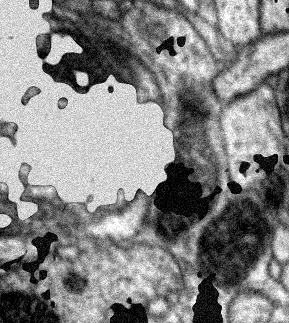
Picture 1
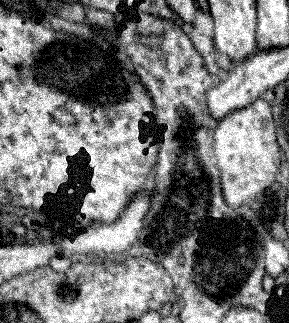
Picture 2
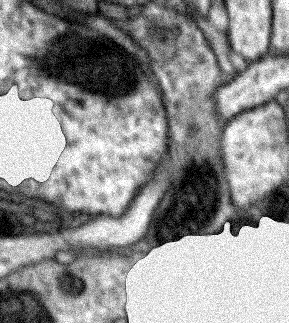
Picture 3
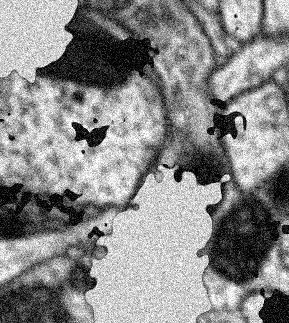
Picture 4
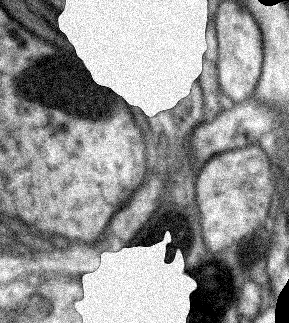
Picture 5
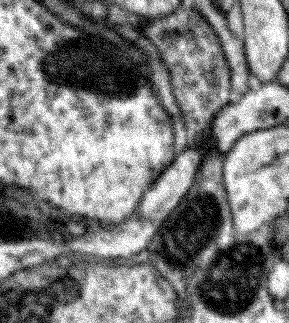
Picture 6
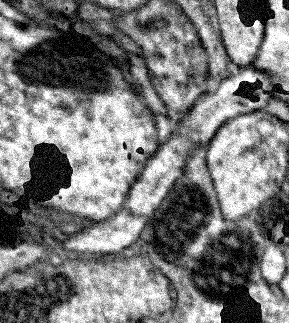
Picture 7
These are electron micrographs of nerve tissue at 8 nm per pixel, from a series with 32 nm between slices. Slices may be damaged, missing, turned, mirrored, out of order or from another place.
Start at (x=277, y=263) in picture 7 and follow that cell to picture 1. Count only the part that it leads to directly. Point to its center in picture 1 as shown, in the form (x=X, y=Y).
(x=285, y=245)

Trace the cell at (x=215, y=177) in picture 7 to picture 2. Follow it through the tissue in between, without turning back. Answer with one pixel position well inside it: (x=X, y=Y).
(x=248, y=155)

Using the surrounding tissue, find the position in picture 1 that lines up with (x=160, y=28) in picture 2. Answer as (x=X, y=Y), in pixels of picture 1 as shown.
(x=164, y=15)

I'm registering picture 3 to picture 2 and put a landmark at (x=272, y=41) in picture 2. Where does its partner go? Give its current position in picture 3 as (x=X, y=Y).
(x=286, y=40)

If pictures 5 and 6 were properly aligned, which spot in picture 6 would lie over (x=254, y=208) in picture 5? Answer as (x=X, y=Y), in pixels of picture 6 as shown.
(x=284, y=187)

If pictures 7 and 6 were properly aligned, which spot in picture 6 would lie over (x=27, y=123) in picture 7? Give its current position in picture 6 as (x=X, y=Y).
(x=45, y=121)

